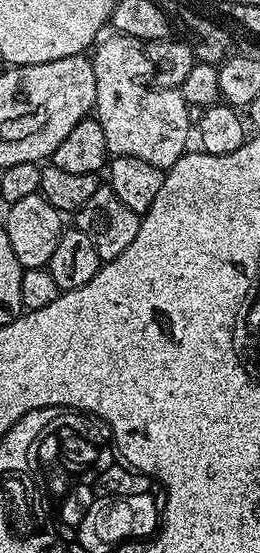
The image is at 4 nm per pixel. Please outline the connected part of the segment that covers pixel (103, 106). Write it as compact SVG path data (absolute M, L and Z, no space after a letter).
M111 34L108 40L100 39L94 45L93 53L90 57L93 66L93 75L97 78L97 98L95 99L94 115L99 121L101 130L105 130L105 142L108 153L112 157L128 156L129 158L141 158L141 162L149 162L153 166L164 170L171 168L177 158L181 158L184 152L188 151L187 139L192 139L193 123L189 120L189 106L185 102L182 91L179 88L160 88L150 86L146 88L143 84L138 84L129 73L123 72L123 64L119 61L119 56L115 53L115 47L121 43L120 37Z

